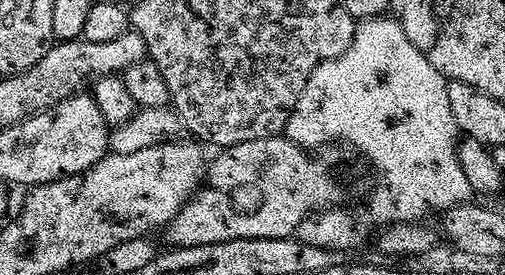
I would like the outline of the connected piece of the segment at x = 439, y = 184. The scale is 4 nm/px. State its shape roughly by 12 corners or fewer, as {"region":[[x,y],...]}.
{"region":[[398,18],[362,20],[287,122],[379,174],[363,212],[305,216],[347,253],[472,198],[448,80]]}

